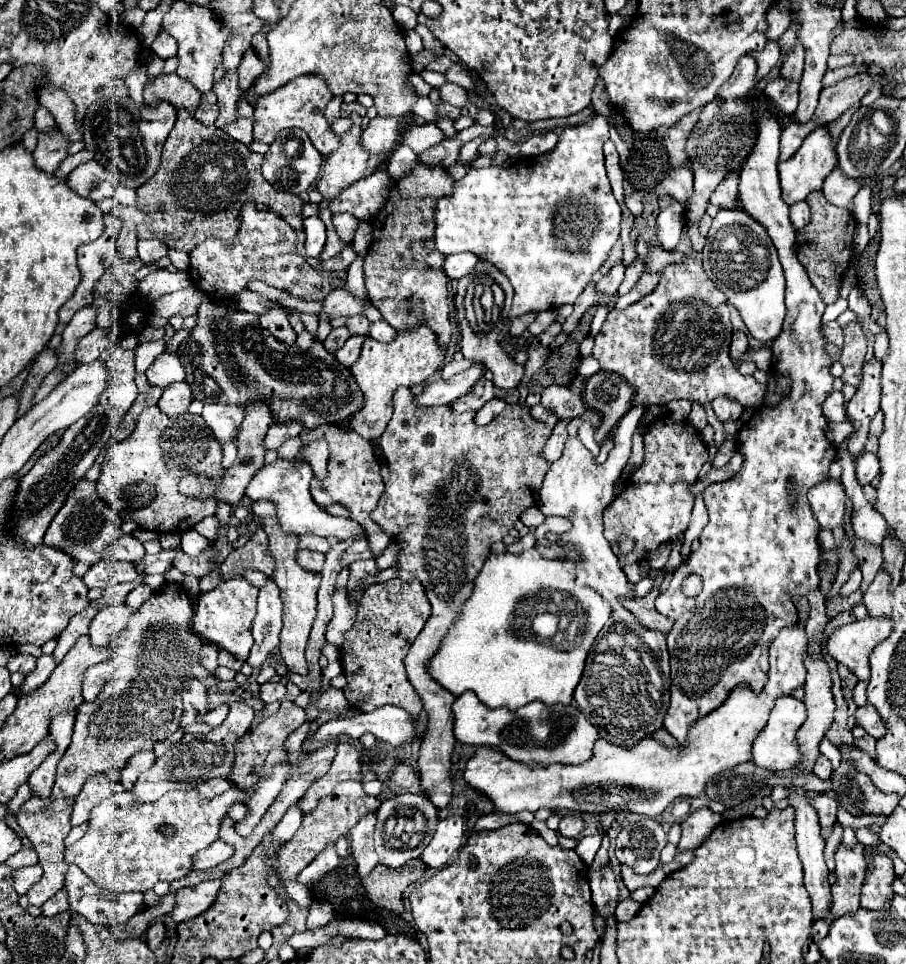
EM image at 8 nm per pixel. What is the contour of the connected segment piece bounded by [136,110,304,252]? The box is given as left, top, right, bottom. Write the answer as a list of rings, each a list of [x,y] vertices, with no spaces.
[[[178,110],[178,120],[164,144],[162,162],[160,162],[158,172],[150,178],[150,182],[146,182],[144,186],[136,190],[136,208],[140,208],[146,214],[144,222],[138,226],[138,238],[158,238],[168,248],[192,252],[198,244],[210,238],[232,240],[240,228],[238,216],[240,216],[240,208],[244,202],[266,204],[278,216],[300,214],[304,202],[294,194],[276,192],[262,178],[260,164],[262,164],[262,156],[250,152],[246,144],[236,142],[234,138],[230,138],[224,130],[216,126],[204,126],[194,116],[190,116],[186,110]]]

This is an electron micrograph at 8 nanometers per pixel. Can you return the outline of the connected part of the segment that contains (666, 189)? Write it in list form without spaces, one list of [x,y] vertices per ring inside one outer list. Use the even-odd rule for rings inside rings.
[[[672,168],[668,172],[668,176],[654,188],[656,196],[662,194],[670,194],[672,198],[676,198],[680,204],[686,204],[690,200],[690,194],[694,192],[694,182],[692,182],[694,174],[690,168]]]

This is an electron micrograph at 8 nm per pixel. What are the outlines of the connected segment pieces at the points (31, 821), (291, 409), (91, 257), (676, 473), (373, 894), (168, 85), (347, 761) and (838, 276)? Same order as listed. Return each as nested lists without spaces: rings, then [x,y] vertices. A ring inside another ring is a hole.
[[[32,796],[14,814],[14,818],[20,824],[20,828],[24,830],[26,838],[32,842],[32,846],[38,854],[40,866],[44,870],[42,878],[28,890],[28,900],[34,906],[42,906],[50,896],[54,896],[64,886],[64,874],[68,870],[68,862],[64,860],[64,838],[68,836],[68,832],[72,828],[70,826],[72,806],[74,806],[74,798],[62,798],[62,802],[58,802],[58,800],[52,800],[52,798]]]
[[[206,300],[198,308],[198,322],[180,344],[180,362],[196,400],[238,406],[262,400],[272,408],[276,420],[300,420],[306,428],[344,422],[364,406],[354,376],[324,346],[314,348],[314,354],[286,346],[260,326],[258,314],[230,310],[214,300]]]
[[[108,214],[104,218],[104,226],[106,228],[104,228],[102,236],[96,242],[90,242],[86,246],[78,248],[78,266],[80,266],[82,280],[80,280],[76,292],[72,294],[72,298],[60,308],[60,312],[58,312],[60,324],[68,324],[72,320],[72,316],[82,306],[88,306],[92,302],[94,284],[102,278],[106,268],[110,268],[110,266],[114,266],[114,262],[118,262],[114,242],[120,234],[122,222],[116,214]]]
[[[668,414],[664,420],[656,420],[648,426],[648,432],[644,434],[644,462],[642,466],[630,476],[630,484],[624,486],[622,494],[604,510],[604,536],[610,542],[614,554],[618,556],[620,564],[634,564],[646,558],[648,552],[658,548],[662,542],[676,538],[688,528],[690,522],[690,512],[694,506],[694,496],[690,494],[690,486],[698,480],[698,472],[702,470],[704,462],[708,460],[708,448],[702,442],[700,432],[690,426],[686,420],[674,422],[672,416]],[[620,536],[630,536],[634,538],[634,550],[630,554],[622,554],[618,548],[618,538]]]
[[[412,860],[410,864],[406,864],[398,870],[378,864],[362,882],[374,904],[400,914],[404,910],[402,892],[410,884],[414,884],[422,876],[424,870],[426,870],[426,866],[422,860]]]
[[[178,74],[158,76],[152,84],[144,88],[144,102],[148,106],[158,106],[158,102],[166,100],[176,108],[186,108],[190,114],[196,110],[200,96],[202,94],[194,86],[190,86],[190,82],[182,80]]]
[[[338,744],[334,762],[326,776],[314,782],[314,786],[304,794],[304,798],[298,802],[300,810],[306,814],[308,810],[314,810],[318,800],[334,790],[336,784],[342,780],[360,780],[362,778],[362,764],[360,764],[360,752],[352,744]]]
[[[822,192],[810,194],[806,198],[812,210],[812,220],[806,228],[802,228],[796,234],[796,246],[798,246],[798,260],[804,266],[812,286],[820,292],[820,298],[826,304],[834,304],[838,300],[838,288],[842,282],[842,274],[848,268],[852,250],[854,250],[854,230],[856,222],[852,220],[852,214],[848,208],[838,208],[830,204]]]

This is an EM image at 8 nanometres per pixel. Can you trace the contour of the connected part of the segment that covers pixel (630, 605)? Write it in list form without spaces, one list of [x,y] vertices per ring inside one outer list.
[[[664,570],[658,572],[654,578],[654,588],[644,596],[644,598],[622,598],[622,606],[626,606],[642,626],[648,626],[648,630],[658,630],[662,634],[668,634],[674,626],[674,622],[662,614],[656,612],[654,608],[654,598],[660,592],[660,584],[664,580]]]

